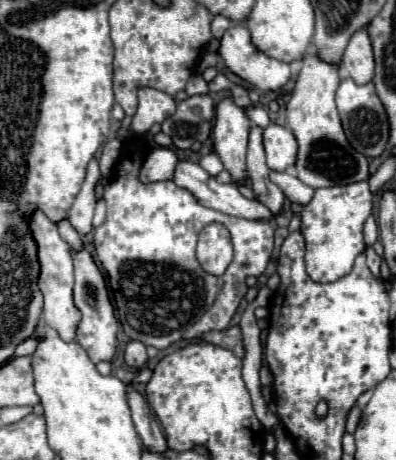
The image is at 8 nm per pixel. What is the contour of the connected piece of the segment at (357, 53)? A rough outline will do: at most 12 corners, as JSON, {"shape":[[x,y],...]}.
{"shape":[[367,27],[353,33],[343,73],[369,83],[375,73]]}

